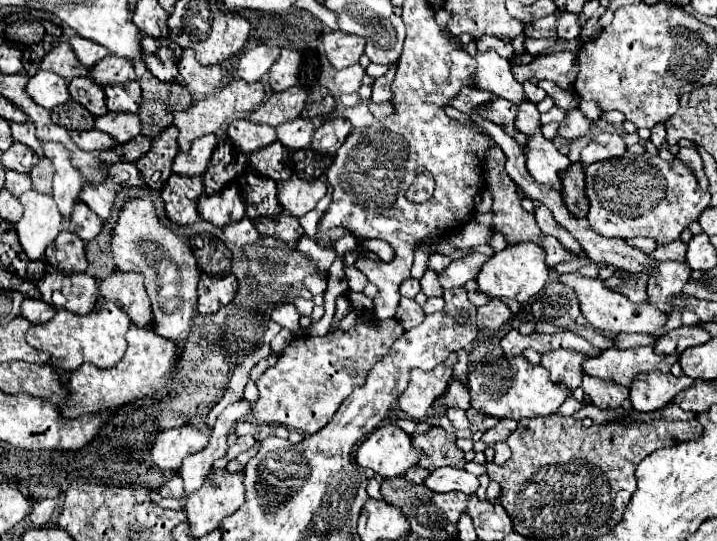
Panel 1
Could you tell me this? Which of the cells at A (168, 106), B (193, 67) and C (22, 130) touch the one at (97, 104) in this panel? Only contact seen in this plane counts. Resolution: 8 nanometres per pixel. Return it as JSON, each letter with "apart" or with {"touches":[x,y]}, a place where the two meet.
{"A":"apart","B":"apart","C":"apart"}

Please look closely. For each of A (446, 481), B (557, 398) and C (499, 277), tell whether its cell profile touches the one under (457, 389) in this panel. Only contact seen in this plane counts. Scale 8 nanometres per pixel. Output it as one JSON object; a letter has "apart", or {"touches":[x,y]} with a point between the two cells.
{"A":"apart","B":{"touches":[469,395]},"C":"apart"}

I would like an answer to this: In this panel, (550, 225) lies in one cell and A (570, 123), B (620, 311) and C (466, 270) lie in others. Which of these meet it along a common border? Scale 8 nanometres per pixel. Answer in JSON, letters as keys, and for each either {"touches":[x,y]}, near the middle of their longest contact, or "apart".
{"A":"apart","B":"apart","C":"apart"}

